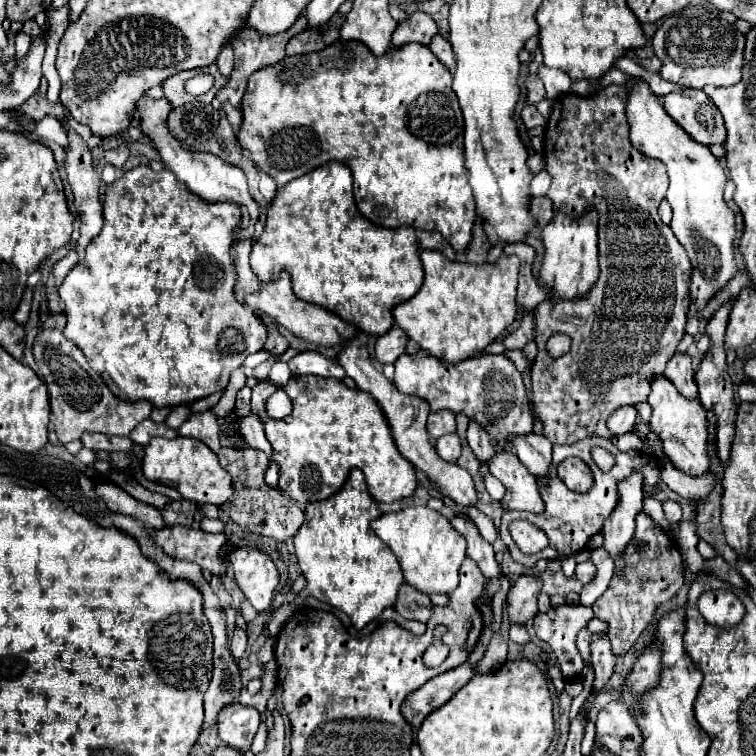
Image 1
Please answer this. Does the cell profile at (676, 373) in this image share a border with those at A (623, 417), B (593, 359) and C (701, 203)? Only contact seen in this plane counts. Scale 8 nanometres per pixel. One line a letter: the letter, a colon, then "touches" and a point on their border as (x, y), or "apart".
A: apart
B: touches (666, 364)
C: apart

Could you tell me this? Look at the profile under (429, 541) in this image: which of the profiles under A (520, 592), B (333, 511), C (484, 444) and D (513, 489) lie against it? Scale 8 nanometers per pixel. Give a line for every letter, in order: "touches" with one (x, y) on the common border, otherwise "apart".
A: apart
B: touches (387, 545)
C: apart
D: apart

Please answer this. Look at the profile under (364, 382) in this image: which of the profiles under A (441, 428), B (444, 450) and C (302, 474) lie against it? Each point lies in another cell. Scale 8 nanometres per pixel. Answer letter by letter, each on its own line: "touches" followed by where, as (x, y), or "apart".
A: touches (426, 424)
B: touches (442, 457)
C: touches (388, 427)

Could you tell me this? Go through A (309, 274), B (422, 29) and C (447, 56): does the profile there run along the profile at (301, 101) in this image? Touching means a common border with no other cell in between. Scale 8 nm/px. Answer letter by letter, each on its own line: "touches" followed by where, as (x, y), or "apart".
A: touches (353, 195)
B: touches (411, 43)
C: touches (439, 60)

